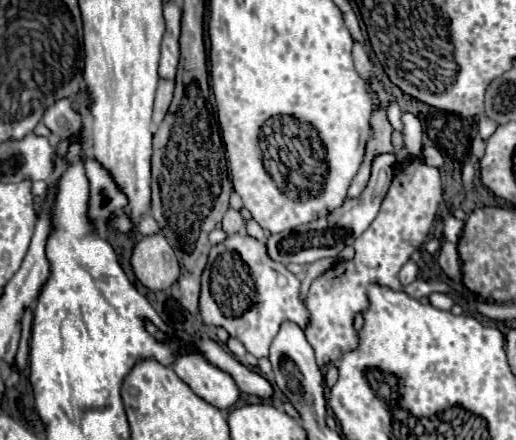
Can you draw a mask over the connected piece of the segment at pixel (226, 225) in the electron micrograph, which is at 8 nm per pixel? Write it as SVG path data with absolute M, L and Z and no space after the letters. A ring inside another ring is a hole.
M229 208L227 212L225 212L225 216L223 216L223 230L225 230L225 234L235 234L235 232L239 232L241 228L243 228L243 216L237 212L237 210L233 210L233 208Z

